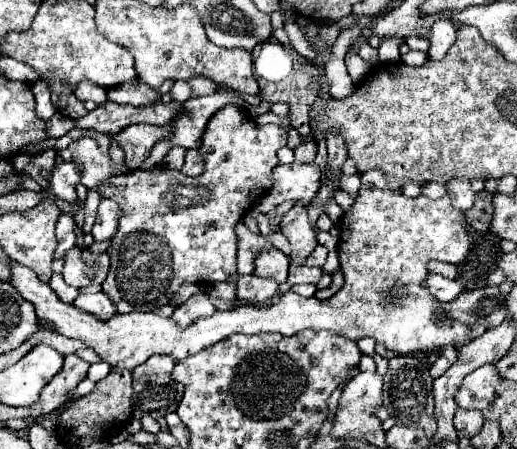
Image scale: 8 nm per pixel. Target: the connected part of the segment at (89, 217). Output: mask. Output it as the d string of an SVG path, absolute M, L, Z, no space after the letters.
M88 190L88 198L86 198L86 202L84 202L84 214L86 214L86 220L84 220L84 226L82 226L82 230L84 230L86 234L90 232L94 220L96 220L96 208L98 208L98 204L100 204L98 192L96 192L96 190Z

